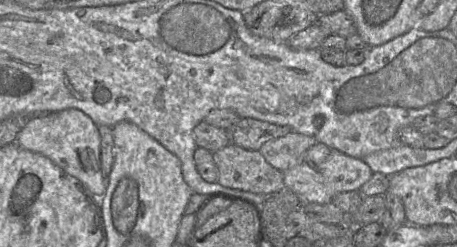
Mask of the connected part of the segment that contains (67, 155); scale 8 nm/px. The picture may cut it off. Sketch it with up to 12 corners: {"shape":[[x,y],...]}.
{"shape":[[70,108],[28,117],[16,143],[105,194],[100,133]]}

